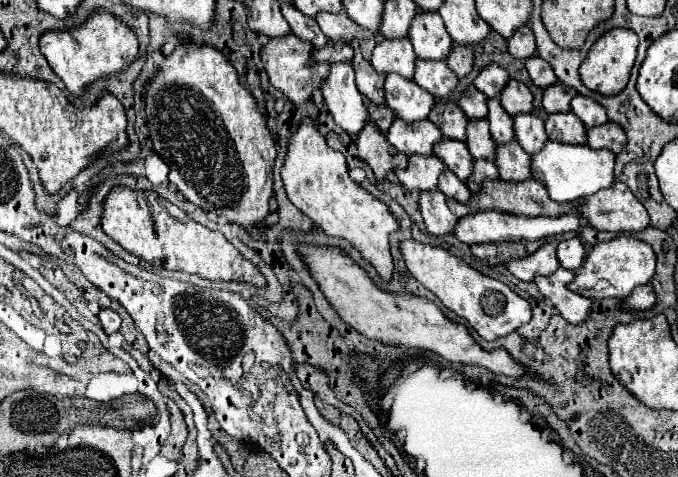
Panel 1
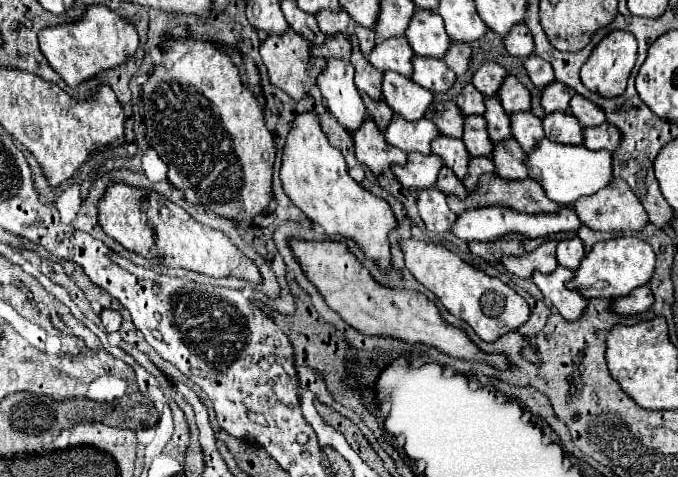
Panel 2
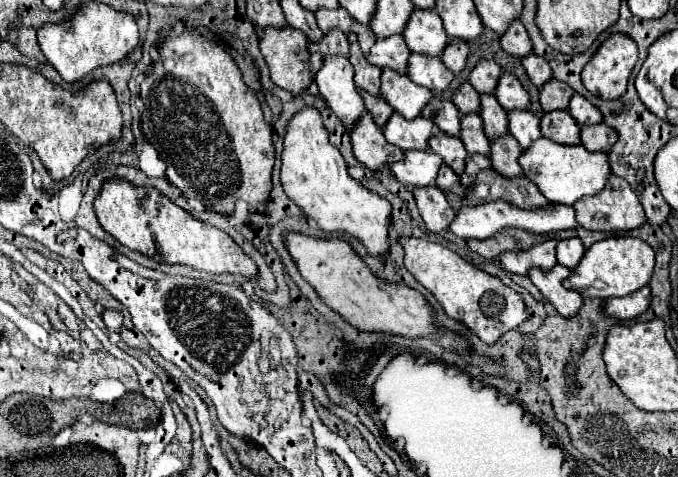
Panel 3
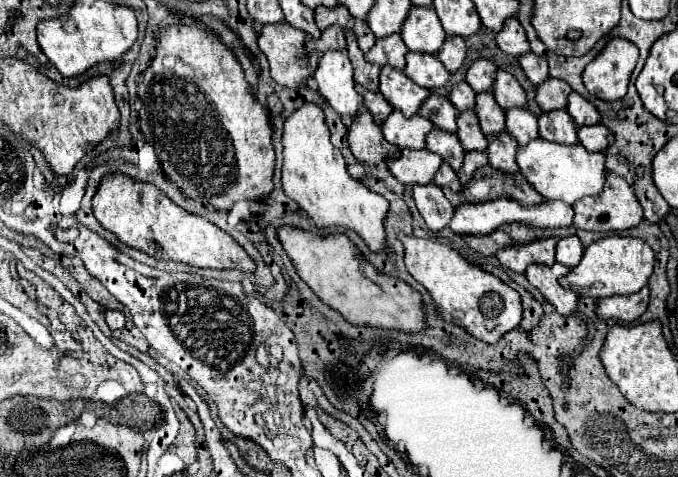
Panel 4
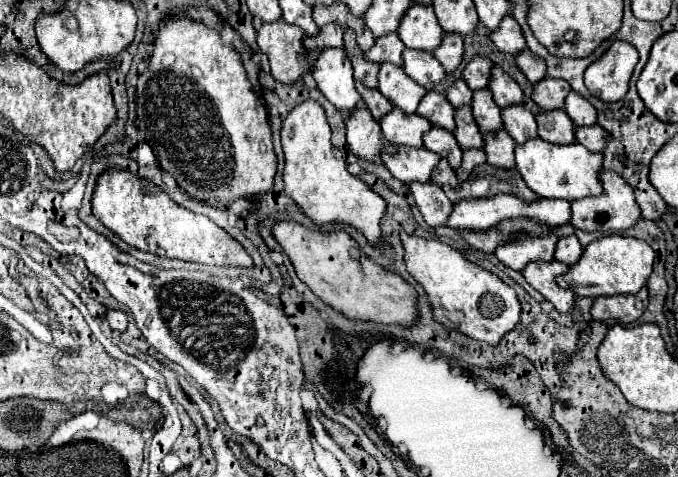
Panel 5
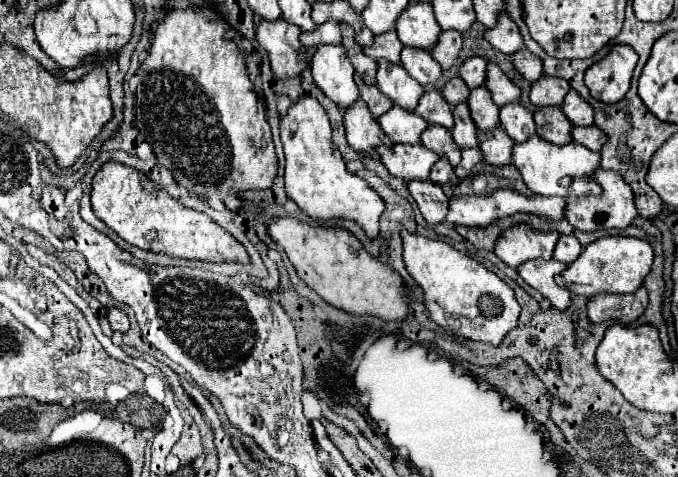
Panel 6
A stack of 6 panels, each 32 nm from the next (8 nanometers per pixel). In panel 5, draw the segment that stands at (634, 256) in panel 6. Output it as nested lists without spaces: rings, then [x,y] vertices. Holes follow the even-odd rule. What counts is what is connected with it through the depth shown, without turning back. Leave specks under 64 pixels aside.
[[[604,236],[590,242],[584,248],[580,260],[572,264],[566,274],[558,276],[556,282],[562,288],[568,288],[572,292],[588,292],[588,294],[576,294],[588,298],[612,296],[612,294],[634,294],[646,284],[646,278],[652,272],[654,256],[656,254],[644,240],[628,238],[628,236]]]

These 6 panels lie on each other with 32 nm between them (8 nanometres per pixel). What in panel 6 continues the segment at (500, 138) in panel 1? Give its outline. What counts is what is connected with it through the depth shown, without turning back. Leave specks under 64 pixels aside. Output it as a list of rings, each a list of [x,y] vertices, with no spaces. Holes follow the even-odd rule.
[[[486,86],[470,90],[468,108],[470,108],[470,114],[472,114],[474,124],[476,124],[480,130],[488,130],[488,128],[500,126],[498,106],[492,102],[492,96],[490,96],[490,92],[488,92]]]

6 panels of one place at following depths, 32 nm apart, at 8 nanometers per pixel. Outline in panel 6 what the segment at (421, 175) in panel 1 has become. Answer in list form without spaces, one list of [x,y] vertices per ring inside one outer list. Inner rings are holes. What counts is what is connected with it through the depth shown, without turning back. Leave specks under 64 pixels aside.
[[[378,144],[376,152],[380,156],[380,162],[388,168],[388,172],[396,178],[402,178],[406,182],[410,180],[428,180],[432,164],[438,160],[438,156],[424,148],[422,144],[410,146],[410,144],[394,144],[384,146]]]

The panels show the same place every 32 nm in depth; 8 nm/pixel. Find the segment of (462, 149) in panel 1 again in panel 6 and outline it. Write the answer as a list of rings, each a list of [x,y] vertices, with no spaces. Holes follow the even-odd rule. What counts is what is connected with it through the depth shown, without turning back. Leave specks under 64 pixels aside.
[[[430,124],[422,132],[420,140],[428,150],[436,152],[438,156],[446,156],[452,166],[460,164],[460,148],[456,144],[452,144],[452,134],[448,128],[444,128],[440,124]]]

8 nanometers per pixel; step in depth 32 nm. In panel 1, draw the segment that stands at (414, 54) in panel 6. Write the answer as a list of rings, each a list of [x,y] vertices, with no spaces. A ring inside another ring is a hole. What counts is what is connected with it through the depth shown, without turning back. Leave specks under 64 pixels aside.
[[[416,58],[414,82],[428,90],[432,96],[448,96],[456,88],[456,74],[446,66],[444,60],[420,60]]]

